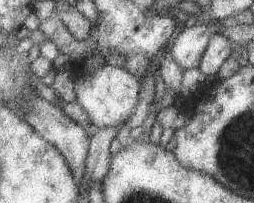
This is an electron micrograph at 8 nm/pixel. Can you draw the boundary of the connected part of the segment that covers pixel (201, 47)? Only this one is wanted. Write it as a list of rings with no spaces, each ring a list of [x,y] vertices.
[[[198,22],[190,28],[181,28],[170,48],[170,54],[176,64],[179,64],[183,70],[198,67],[208,42],[215,32],[214,28],[203,22]]]

